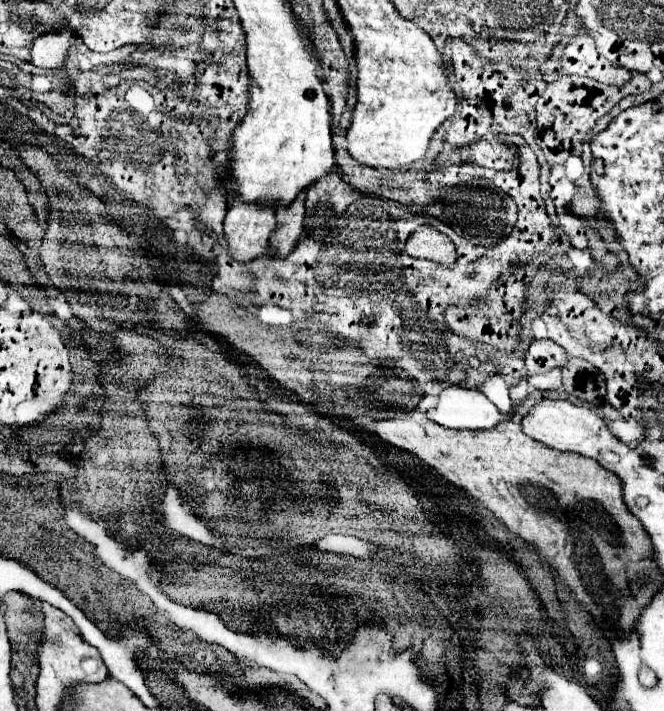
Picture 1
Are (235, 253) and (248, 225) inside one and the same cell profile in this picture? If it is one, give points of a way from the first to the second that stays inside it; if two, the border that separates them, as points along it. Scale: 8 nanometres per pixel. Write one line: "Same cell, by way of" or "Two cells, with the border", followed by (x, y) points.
Same cell, by way of (243, 242)

